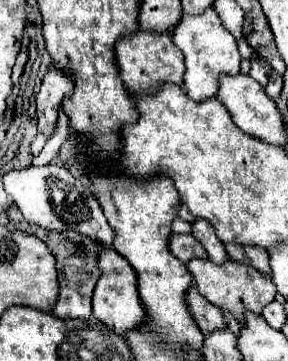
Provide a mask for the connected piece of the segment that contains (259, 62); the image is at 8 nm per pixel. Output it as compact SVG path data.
M252 54L250 62L252 62L250 76L252 76L254 80L258 80L258 82L260 82L260 86L266 86L266 82L268 82L268 76L266 76L266 72L270 70L270 66L268 66L268 64L266 64L266 60L264 60L264 58L260 58L258 54Z

